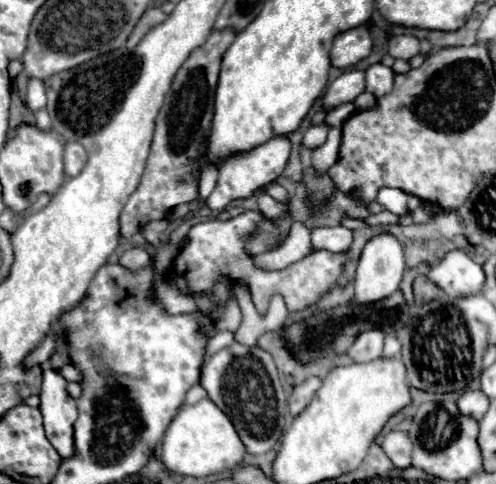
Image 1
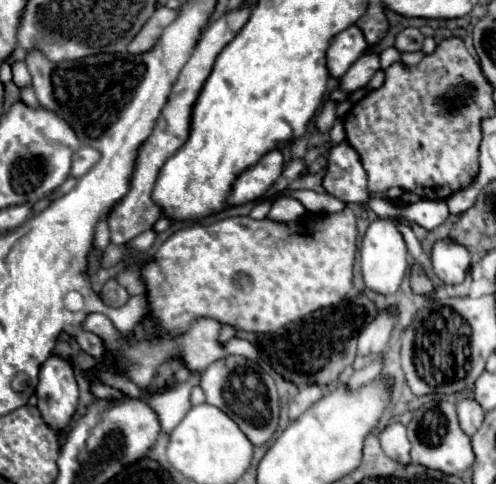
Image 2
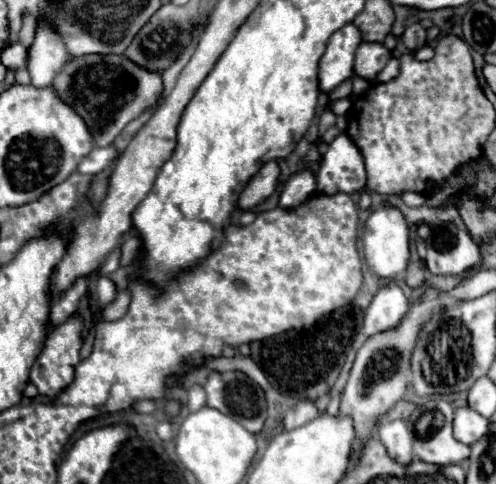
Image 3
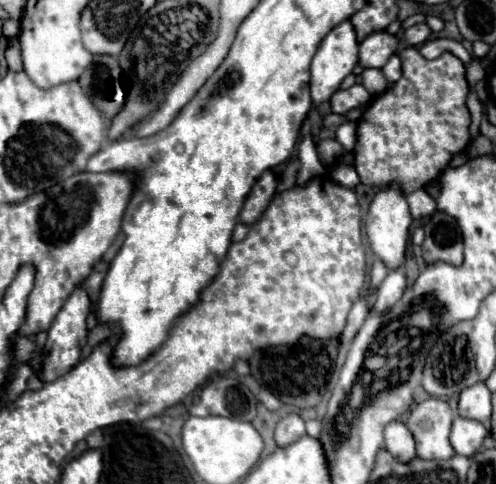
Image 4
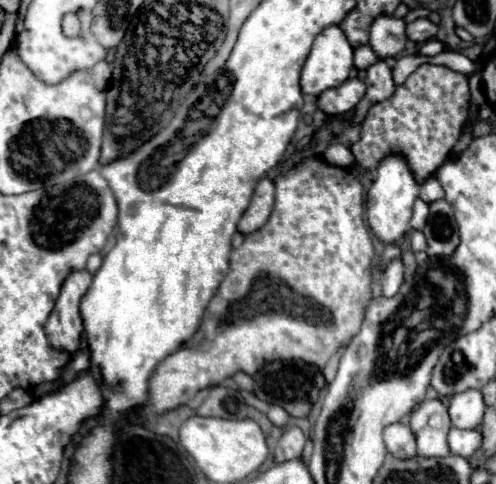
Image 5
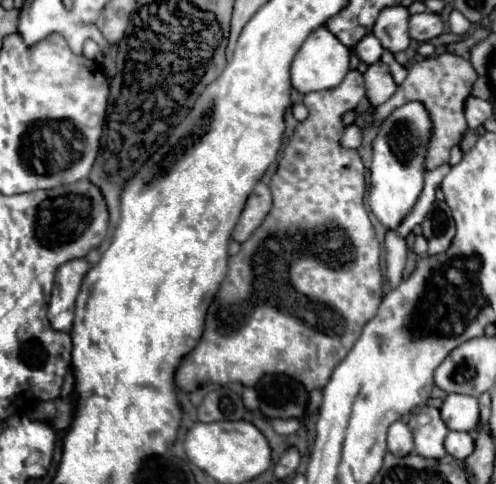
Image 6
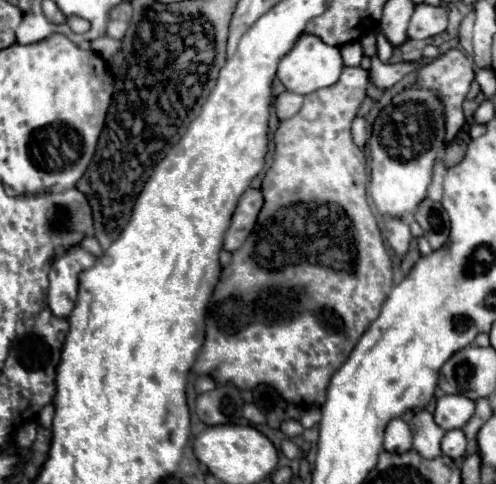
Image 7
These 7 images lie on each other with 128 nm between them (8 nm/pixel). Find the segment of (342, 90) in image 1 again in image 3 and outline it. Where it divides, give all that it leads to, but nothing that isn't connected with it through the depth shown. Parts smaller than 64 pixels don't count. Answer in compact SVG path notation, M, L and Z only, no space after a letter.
M362 42L356 50L354 74L364 80L374 80L376 74L384 68L384 64L392 58L390 50L380 42Z

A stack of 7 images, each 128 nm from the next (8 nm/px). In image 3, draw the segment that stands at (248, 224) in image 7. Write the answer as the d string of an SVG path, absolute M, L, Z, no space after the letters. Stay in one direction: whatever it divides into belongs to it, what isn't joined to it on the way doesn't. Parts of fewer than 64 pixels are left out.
M276 162L264 164L260 168L260 172L256 172L256 176L252 176L252 180L242 190L238 206L242 210L250 210L250 208L262 204L274 192L274 188L278 184L278 174L280 174L280 168Z

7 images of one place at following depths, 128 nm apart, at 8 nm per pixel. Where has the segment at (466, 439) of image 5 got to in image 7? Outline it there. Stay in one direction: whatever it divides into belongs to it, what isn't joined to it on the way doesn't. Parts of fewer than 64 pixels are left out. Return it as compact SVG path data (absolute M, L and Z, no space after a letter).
M462 430L446 432L444 440L442 440L442 454L452 460L458 460L464 456L464 452L466 452L466 438L464 438Z

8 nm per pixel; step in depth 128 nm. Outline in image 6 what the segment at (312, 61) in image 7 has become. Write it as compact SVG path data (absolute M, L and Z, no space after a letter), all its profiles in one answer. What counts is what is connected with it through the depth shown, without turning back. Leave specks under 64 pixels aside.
M324 26L316 28L300 46L300 50L296 52L294 60L292 60L292 68L290 68L290 80L292 80L292 88L296 88L302 94L314 92L314 90L326 90L326 88L334 88L342 82L342 78L346 76L346 72L350 70L348 66L348 52L350 48L344 48L344 44L340 44L340 40L336 40L336 36L326 30Z

